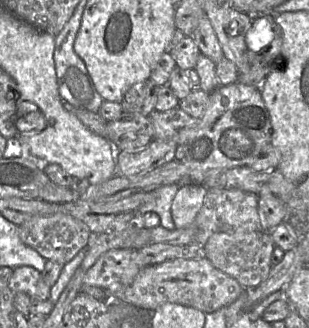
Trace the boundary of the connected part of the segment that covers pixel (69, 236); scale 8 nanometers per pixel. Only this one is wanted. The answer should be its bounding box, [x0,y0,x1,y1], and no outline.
[19,213,92,264]

